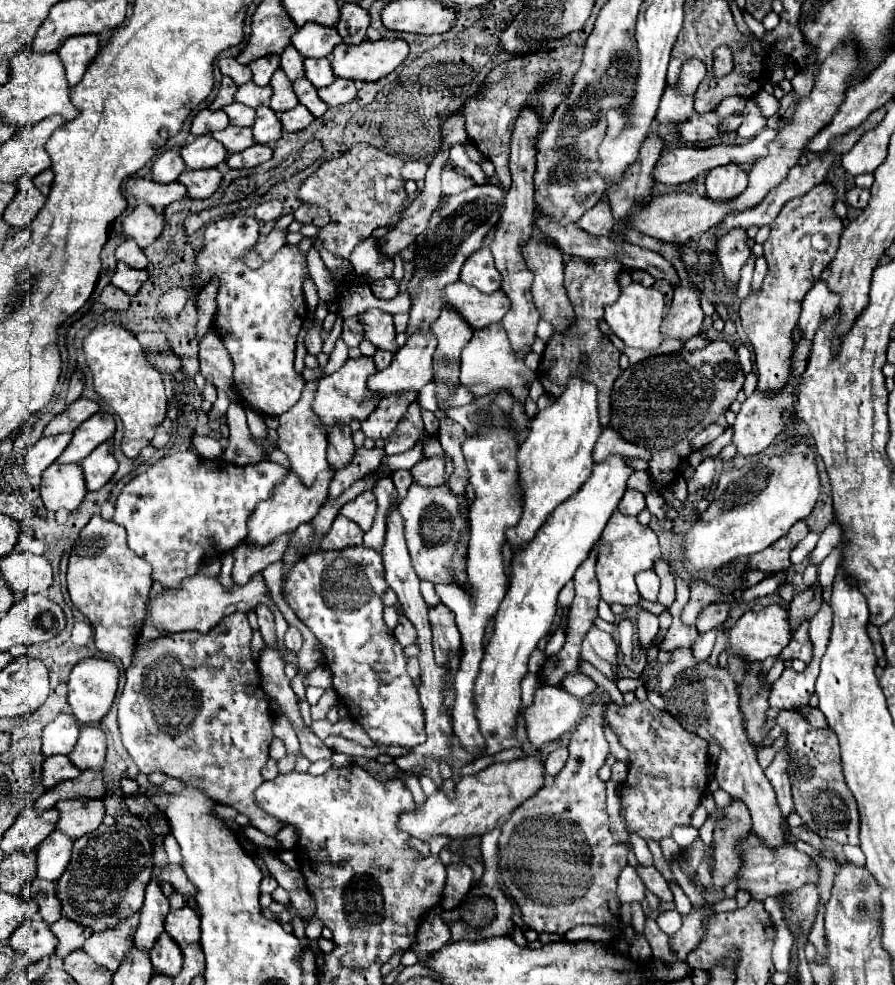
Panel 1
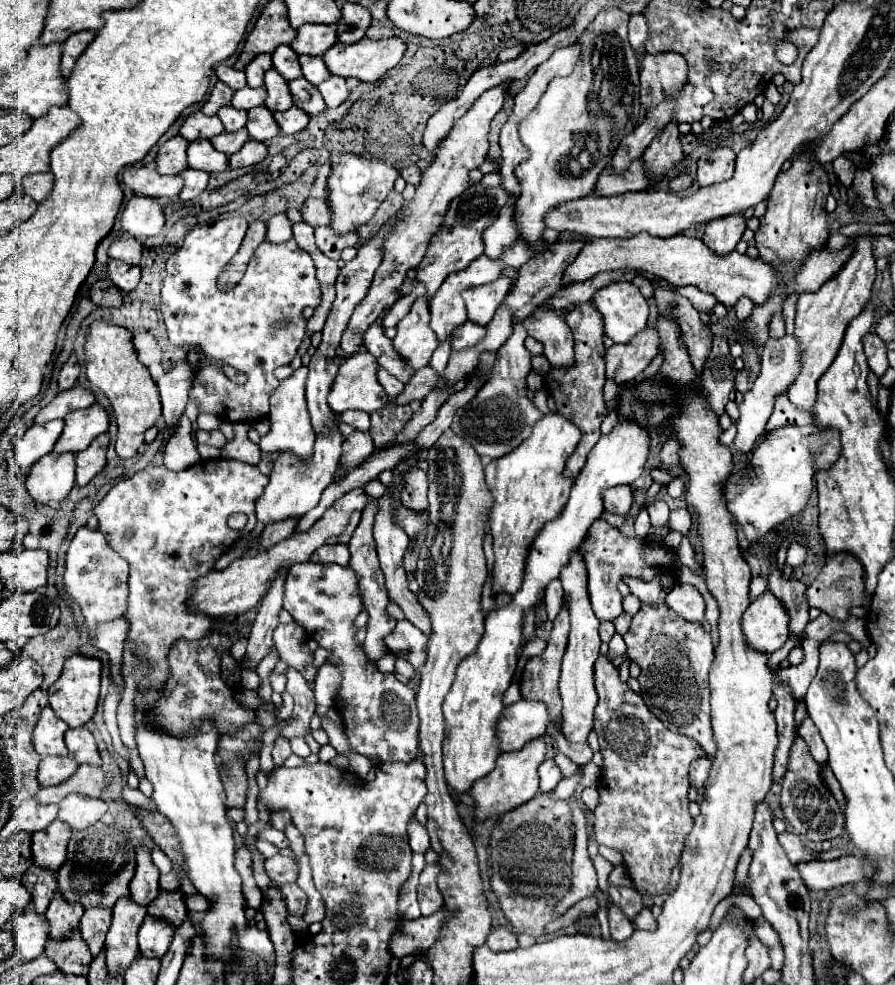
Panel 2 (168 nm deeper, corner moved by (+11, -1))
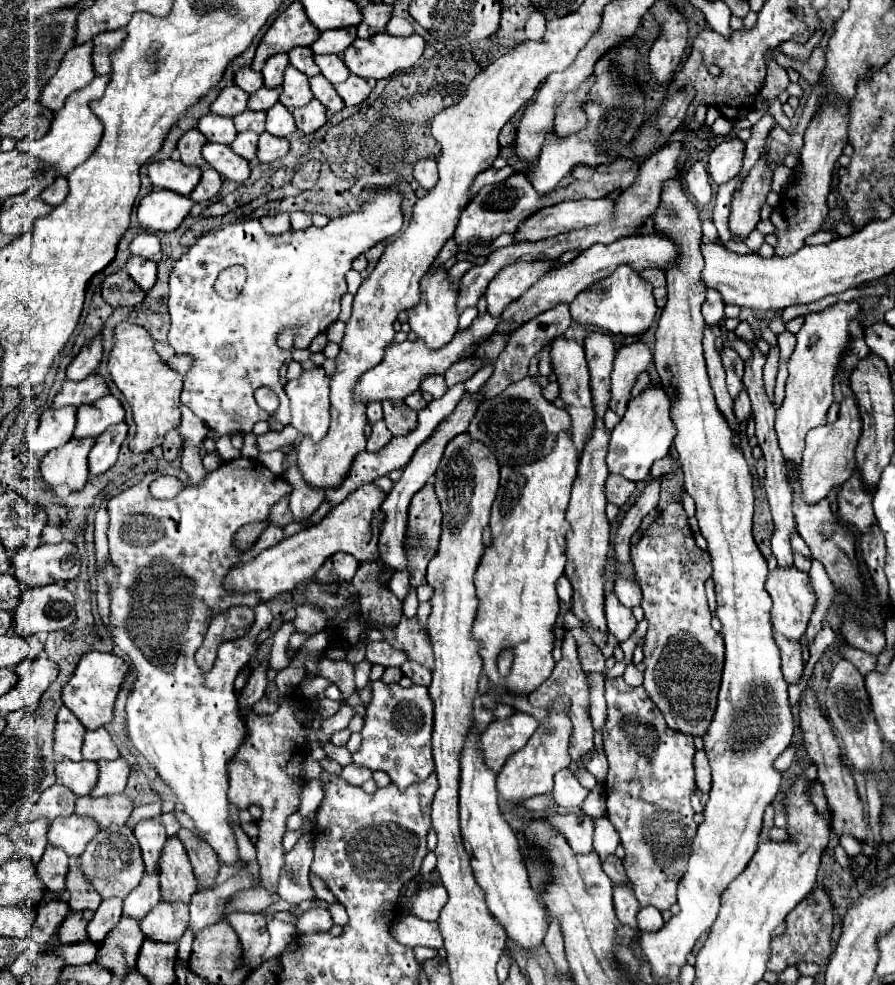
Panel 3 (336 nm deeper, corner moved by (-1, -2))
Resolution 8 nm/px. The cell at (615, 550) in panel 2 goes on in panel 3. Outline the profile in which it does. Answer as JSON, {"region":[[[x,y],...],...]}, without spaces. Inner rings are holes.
{"region":[[[610,590],[606,594],[606,620],[608,620],[608,630],[620,642],[624,642],[636,628],[636,620],[632,616],[632,610],[626,608],[624,604],[620,604],[614,590]]]}

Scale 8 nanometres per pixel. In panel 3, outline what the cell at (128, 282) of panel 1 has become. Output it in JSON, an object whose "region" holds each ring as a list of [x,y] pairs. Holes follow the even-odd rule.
{"region":[[[130,256],[126,262],[126,270],[144,292],[148,292],[156,282],[156,264],[150,260],[144,260],[140,256]]]}

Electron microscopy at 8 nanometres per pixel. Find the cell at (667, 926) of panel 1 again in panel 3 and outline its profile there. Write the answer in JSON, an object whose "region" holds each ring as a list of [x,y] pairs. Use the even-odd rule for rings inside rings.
{"region":[[[642,908],[638,912],[638,926],[640,932],[656,932],[664,926],[664,918],[656,908]]]}

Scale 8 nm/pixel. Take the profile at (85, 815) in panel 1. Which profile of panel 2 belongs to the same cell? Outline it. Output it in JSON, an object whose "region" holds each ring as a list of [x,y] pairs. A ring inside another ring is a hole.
{"region":[[[72,793],[60,801],[58,819],[68,823],[72,829],[86,829],[92,823],[100,821],[100,817],[108,811],[108,805],[102,799],[92,799],[86,795]]]}

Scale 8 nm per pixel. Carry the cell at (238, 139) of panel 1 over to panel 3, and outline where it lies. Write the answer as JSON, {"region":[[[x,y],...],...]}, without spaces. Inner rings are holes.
{"region":[[[240,132],[236,136],[236,140],[230,144],[230,148],[238,156],[246,158],[248,162],[252,162],[252,160],[256,160],[256,142],[258,142],[258,134],[256,132]]]}

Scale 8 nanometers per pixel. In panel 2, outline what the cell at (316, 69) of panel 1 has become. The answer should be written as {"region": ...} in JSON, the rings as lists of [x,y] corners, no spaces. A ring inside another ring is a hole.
{"region":[[[300,55],[300,65],[304,71],[304,77],[312,83],[312,85],[320,85],[322,81],[326,81],[330,77],[328,67],[324,65],[322,57],[308,57],[308,55]]]}

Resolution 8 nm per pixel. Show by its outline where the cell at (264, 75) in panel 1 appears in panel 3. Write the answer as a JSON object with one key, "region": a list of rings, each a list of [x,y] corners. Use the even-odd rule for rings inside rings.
{"region":[[[276,54],[272,58],[268,58],[268,62],[262,68],[262,76],[264,76],[264,86],[266,88],[276,88],[282,84],[282,74],[284,68],[288,66],[288,56],[286,54]]]}

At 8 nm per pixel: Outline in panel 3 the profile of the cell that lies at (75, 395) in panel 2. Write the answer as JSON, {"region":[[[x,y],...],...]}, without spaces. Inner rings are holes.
{"region":[[[90,374],[84,382],[70,382],[70,380],[66,380],[62,390],[56,394],[52,406],[56,410],[66,408],[66,406],[80,408],[84,404],[92,404],[92,402],[104,398],[106,394],[110,394],[110,390],[108,390],[104,378],[98,376],[98,374]]]}

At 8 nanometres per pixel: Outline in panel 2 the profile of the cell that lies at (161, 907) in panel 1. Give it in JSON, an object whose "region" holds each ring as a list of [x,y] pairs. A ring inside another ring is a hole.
{"region":[[[138,845],[136,847],[136,875],[130,881],[130,897],[138,905],[148,905],[154,901],[158,895],[158,877],[160,871],[152,861],[150,847],[148,845]]]}

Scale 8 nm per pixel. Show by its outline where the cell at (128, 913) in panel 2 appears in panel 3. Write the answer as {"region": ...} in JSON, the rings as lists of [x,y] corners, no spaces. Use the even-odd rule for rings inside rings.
{"region":[[[146,876],[144,882],[140,882],[140,886],[132,890],[132,894],[128,894],[128,898],[124,900],[124,914],[134,920],[142,920],[158,902],[160,902],[158,878]]]}

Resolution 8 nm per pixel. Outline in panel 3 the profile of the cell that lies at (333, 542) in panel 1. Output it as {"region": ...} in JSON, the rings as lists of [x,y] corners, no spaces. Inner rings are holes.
{"region":[[[338,552],[334,556],[330,556],[322,566],[320,570],[316,572],[316,580],[320,582],[332,582],[332,580],[352,580],[352,576],[356,574],[358,570],[358,560],[350,554],[344,554],[344,552]]]}

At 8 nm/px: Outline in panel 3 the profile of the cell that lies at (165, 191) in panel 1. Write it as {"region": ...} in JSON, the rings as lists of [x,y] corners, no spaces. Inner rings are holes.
{"region":[[[160,160],[148,164],[148,178],[154,190],[172,190],[188,196],[200,182],[202,170],[188,168],[178,160]]]}

